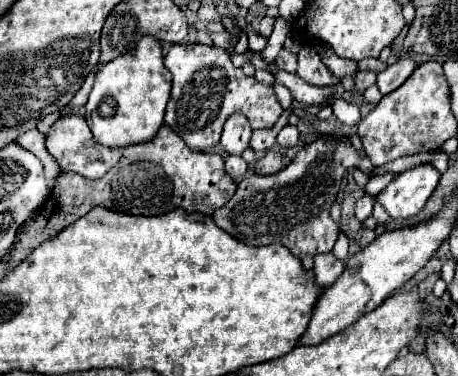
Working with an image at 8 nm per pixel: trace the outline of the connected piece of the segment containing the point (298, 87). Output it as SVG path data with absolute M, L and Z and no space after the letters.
M274 63L270 67L276 69L274 77L290 89L294 101L300 101L304 105L326 105L328 99L334 97L334 91L330 87L314 87L314 85L308 85L304 79L300 79L296 73L286 73L278 69Z

